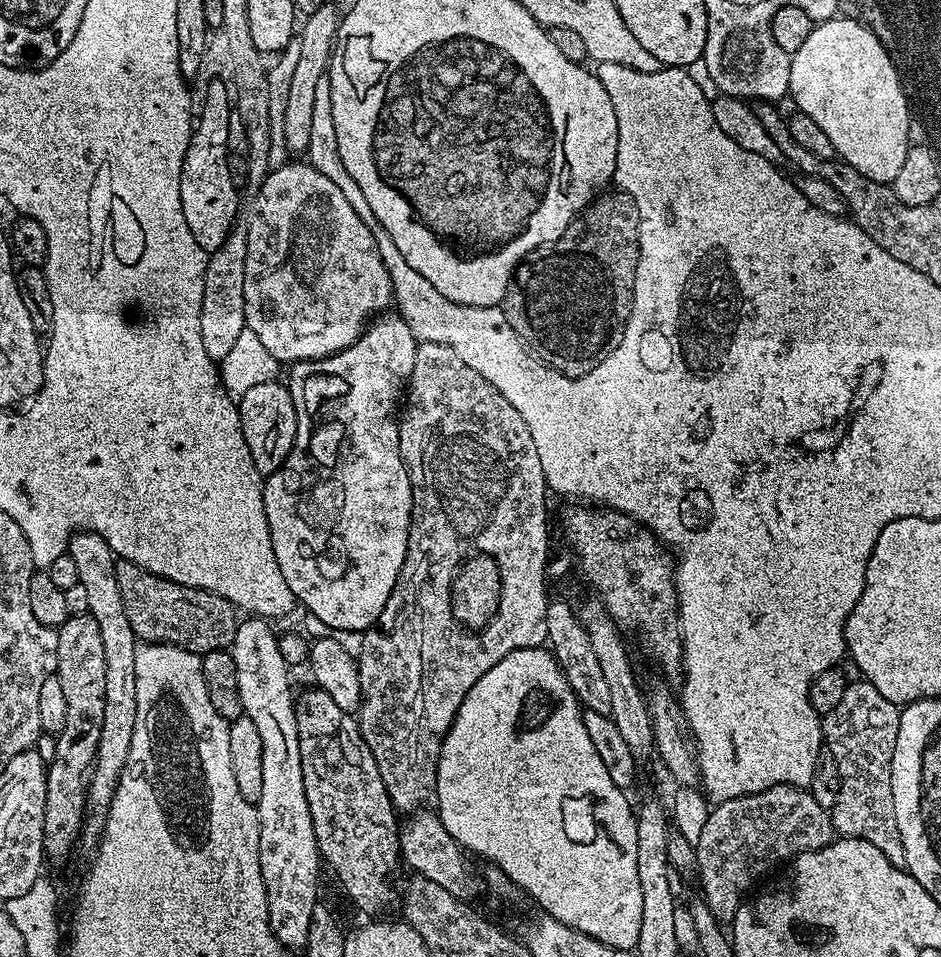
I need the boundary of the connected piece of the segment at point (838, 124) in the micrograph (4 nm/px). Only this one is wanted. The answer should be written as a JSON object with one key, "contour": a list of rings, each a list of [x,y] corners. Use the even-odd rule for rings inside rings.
{"contour":[[[833,18],[817,23],[813,27],[810,38],[806,38],[806,42],[802,42],[802,46],[798,46],[796,52],[791,53],[792,65],[790,66],[790,82],[788,91],[791,98],[796,99],[796,108],[806,113],[810,118],[814,118],[814,122],[818,122],[818,126],[822,126],[822,130],[826,130],[826,135],[830,137],[830,142],[834,142],[836,154],[845,164],[854,166],[854,170],[858,170],[866,178],[877,180],[880,184],[891,185],[894,179],[893,172],[899,168],[901,161],[904,159],[904,140],[907,114],[904,110],[904,99],[902,98],[903,88],[900,85],[900,76],[892,65],[891,58],[888,56],[888,50],[884,47],[882,41],[876,37],[871,29],[859,24],[858,21],[848,20],[845,18]]]}

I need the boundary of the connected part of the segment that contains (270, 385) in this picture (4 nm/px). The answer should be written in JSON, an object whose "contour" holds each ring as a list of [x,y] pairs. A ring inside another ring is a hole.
{"contour":[[[274,379],[262,382],[262,386],[253,386],[238,398],[238,407],[242,434],[246,438],[250,458],[254,458],[254,466],[262,474],[277,472],[296,445],[296,407],[287,383]]]}

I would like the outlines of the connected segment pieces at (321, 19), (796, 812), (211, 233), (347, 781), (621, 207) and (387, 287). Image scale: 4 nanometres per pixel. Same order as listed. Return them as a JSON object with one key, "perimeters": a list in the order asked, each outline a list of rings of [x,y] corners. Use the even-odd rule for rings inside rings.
{"perimeters":[[[[324,2],[318,10],[307,16],[299,29],[300,53],[294,75],[290,78],[290,94],[286,96],[286,110],[282,124],[284,144],[288,147],[289,153],[304,154],[310,146],[310,118],[314,114],[314,86],[318,86],[318,78],[326,75],[332,63],[341,19],[341,9],[336,9],[330,2]]],[[[772,783],[761,792],[725,799],[709,811],[706,826],[694,842],[696,868],[700,871],[699,891],[714,918],[730,922],[755,876],[782,863],[787,856],[795,858],[801,852],[824,848],[833,839],[831,811],[820,806],[808,788]]],[[[208,108],[201,116],[199,113],[184,155],[180,197],[182,214],[186,214],[186,226],[190,226],[194,242],[209,254],[226,242],[228,233],[237,223],[240,200],[236,197],[236,187],[238,184],[232,174],[228,152],[228,112],[224,108]]],[[[313,687],[312,692],[304,692],[295,697],[296,706],[296,725],[298,726],[298,746],[300,747],[300,757],[302,758],[302,778],[306,786],[306,798],[310,806],[310,814],[314,822],[314,834],[316,835],[316,844],[320,847],[320,855],[323,863],[332,867],[334,875],[340,879],[340,884],[345,892],[352,898],[364,912],[384,912],[387,908],[392,908],[396,904],[396,884],[392,879],[396,876],[396,871],[402,868],[402,857],[400,855],[400,829],[401,825],[396,824],[397,809],[392,807],[392,800],[388,796],[388,787],[382,782],[382,774],[378,770],[378,762],[374,762],[374,754],[370,754],[370,746],[360,733],[359,719],[353,713],[342,710],[342,706],[334,703],[334,698],[326,694],[321,688]]],[[[605,190],[576,217],[562,238],[531,252],[516,269],[514,287],[502,301],[504,316],[537,360],[566,376],[590,374],[590,370],[594,370],[594,366],[603,362],[622,342],[622,334],[632,313],[632,291],[639,261],[638,206],[630,194]]],[[[285,162],[281,168],[274,168],[269,171],[268,176],[262,182],[260,188],[255,189],[256,198],[252,202],[252,213],[246,220],[248,237],[246,238],[246,258],[245,258],[245,322],[250,330],[254,330],[254,335],[261,340],[262,346],[274,354],[278,362],[295,362],[297,360],[317,360],[333,356],[344,348],[349,348],[355,340],[366,331],[370,321],[377,314],[383,313],[387,304],[391,305],[394,300],[392,293],[392,279],[382,262],[382,254],[378,254],[378,246],[374,242],[372,225],[362,222],[346,202],[346,194],[326,178],[317,168],[312,167],[307,162],[301,164],[292,164]]]]}

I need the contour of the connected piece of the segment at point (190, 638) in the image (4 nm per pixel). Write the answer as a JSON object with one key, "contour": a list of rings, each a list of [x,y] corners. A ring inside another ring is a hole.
{"contour":[[[122,559],[116,561],[116,577],[122,606],[126,606],[126,618],[130,618],[137,641],[173,644],[176,648],[197,654],[231,649],[240,620],[235,606],[226,597],[219,596],[216,593],[219,591],[163,580],[134,562]]]}

